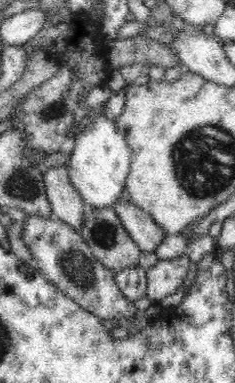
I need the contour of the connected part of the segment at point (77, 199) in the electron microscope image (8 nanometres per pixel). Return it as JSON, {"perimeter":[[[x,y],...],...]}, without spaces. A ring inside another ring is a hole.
{"perimeter":[[[47,167],[45,175],[45,191],[52,207],[52,216],[68,223],[79,232],[85,223],[83,216],[84,199],[70,181],[67,167]]]}

